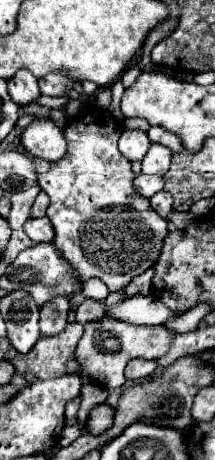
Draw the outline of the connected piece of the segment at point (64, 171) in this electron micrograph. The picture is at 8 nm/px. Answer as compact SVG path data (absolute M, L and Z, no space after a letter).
M107 113L93 117L91 123L87 123L85 119L73 119L63 129L63 137L67 139L65 157L51 163L49 171L39 175L39 185L51 199L51 205L47 207L47 217L51 219L51 225L55 229L55 239L53 239L55 249L73 267L75 277L79 281L97 277L107 285L111 293L125 289L135 277L139 277L141 273L145 273L149 267L157 263L163 237L167 233L165 219L153 213L149 199L141 197L133 187L135 173L131 171L131 163L125 157L121 157L117 149L117 141L121 133L123 127L119 125L119 121L115 121L115 117Z

